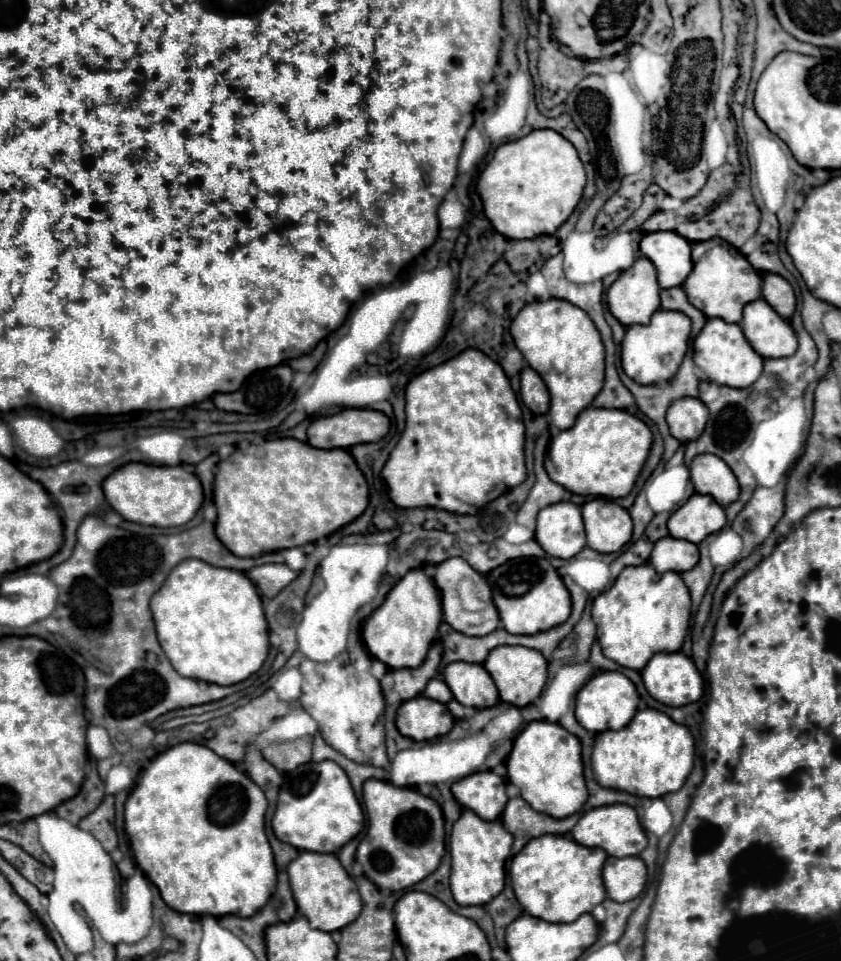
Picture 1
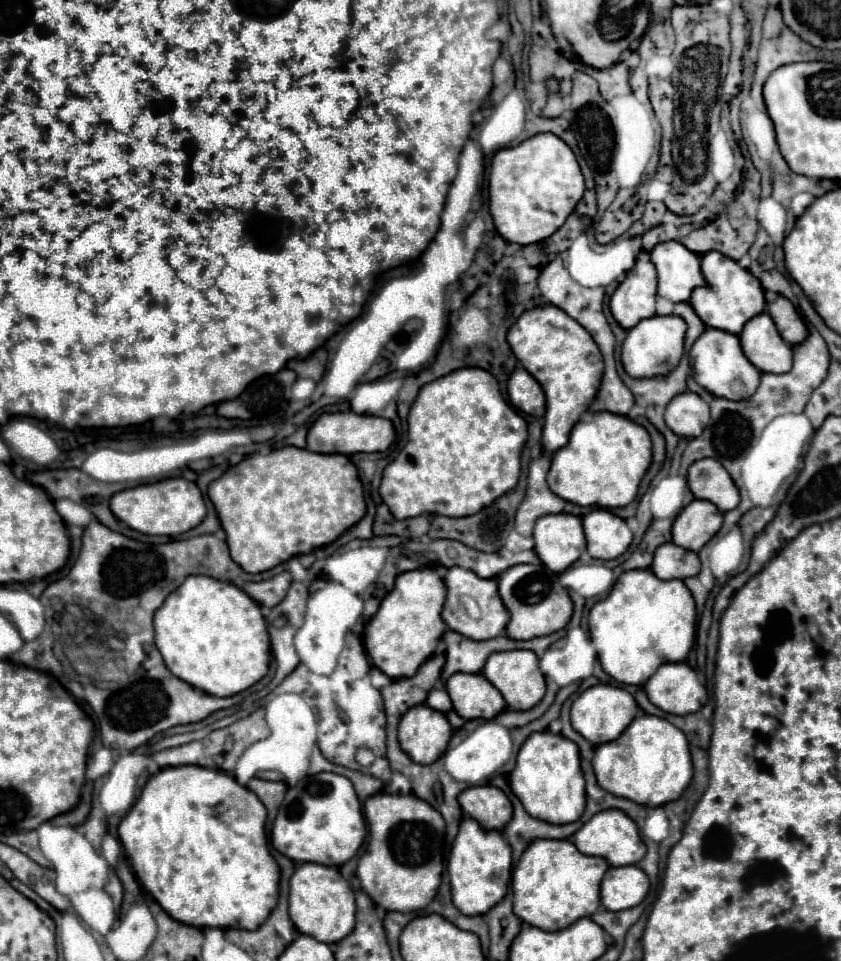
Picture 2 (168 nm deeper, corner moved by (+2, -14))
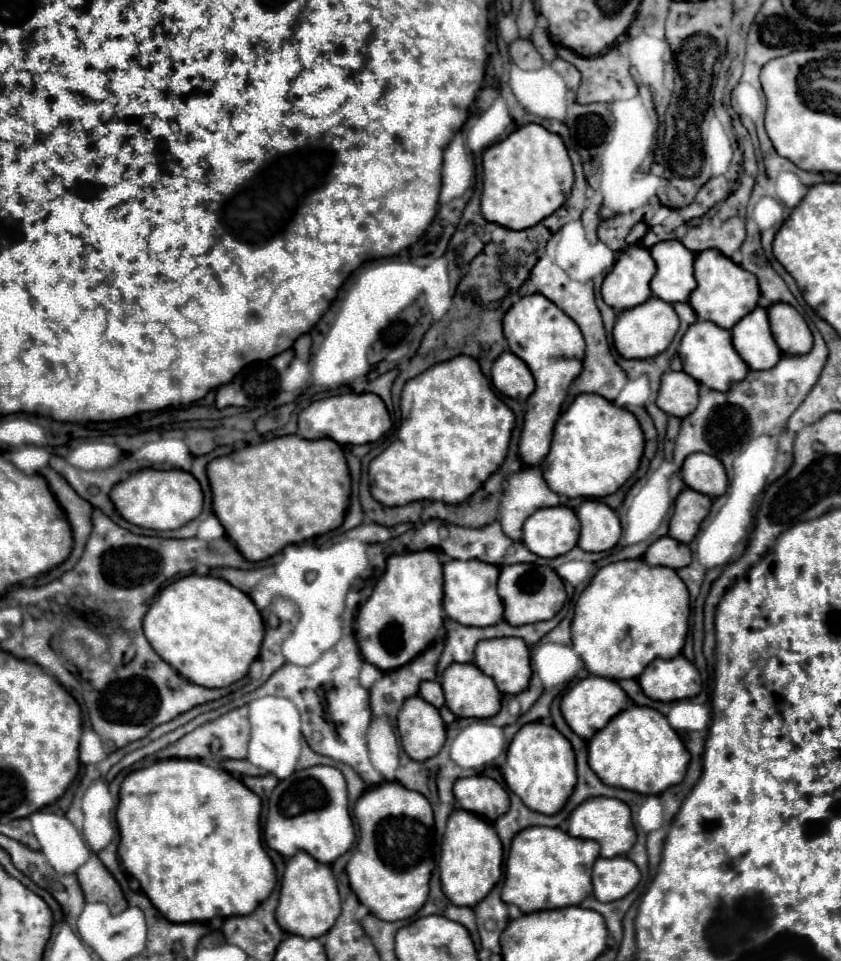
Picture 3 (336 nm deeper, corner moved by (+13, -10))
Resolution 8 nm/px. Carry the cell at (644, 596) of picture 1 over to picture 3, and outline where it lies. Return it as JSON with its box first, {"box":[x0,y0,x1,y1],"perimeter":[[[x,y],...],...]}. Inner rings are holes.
{"box":[570,559,688,681],"perimeter":[[[644,559],[616,561],[600,567],[590,585],[580,593],[570,625],[572,643],[580,651],[582,661],[592,675],[608,677],[614,681],[636,679],[652,659],[674,659],[682,653],[688,633],[688,617],[688,589],[684,581],[676,575],[676,571],[672,571],[670,567],[650,567],[648,563],[644,563]]]}

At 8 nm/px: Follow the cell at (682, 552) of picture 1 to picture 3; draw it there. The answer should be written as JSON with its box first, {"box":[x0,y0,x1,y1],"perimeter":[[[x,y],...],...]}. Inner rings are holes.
{"box":[644,535,692,569],"perimeter":[[[668,535],[654,541],[648,547],[648,551],[644,553],[644,561],[648,565],[664,565],[664,567],[672,567],[672,569],[686,567],[690,563],[690,559],[692,559],[690,547]]]}

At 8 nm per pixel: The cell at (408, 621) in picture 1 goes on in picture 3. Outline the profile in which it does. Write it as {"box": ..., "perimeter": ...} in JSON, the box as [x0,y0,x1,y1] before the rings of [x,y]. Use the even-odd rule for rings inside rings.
{"box":[356,549,444,671],"perimeter":[[[422,549],[392,555],[370,599],[356,617],[356,641],[364,659],[382,671],[402,667],[424,651],[444,625],[442,563],[438,551]]]}

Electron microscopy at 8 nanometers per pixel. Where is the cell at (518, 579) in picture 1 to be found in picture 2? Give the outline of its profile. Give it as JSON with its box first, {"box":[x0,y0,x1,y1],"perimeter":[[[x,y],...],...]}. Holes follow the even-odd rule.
{"box":[497,565,573,641],"perimeter":[[[545,565],[511,567],[511,571],[499,575],[497,585],[503,605],[511,613],[511,619],[507,623],[507,637],[511,639],[527,641],[533,637],[551,635],[563,629],[573,615],[573,603],[567,595],[567,589],[561,587],[557,573],[549,571]]]}

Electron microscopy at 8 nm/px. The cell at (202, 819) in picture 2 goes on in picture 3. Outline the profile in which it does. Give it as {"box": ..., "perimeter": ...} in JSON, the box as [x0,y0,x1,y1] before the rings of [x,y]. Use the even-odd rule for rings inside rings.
{"box":[116,759,276,923],"perimeter":[[[164,759],[156,761],[144,769],[132,771],[120,785],[120,803],[116,809],[116,821],[120,829],[120,843],[118,843],[118,855],[124,865],[124,869],[140,881],[142,891],[150,897],[152,905],[172,923],[188,923],[188,921],[208,921],[210,917],[232,917],[232,915],[250,915],[274,889],[276,885],[276,869],[272,865],[272,859],[268,857],[266,849],[262,847],[260,839],[260,797],[250,791],[238,777],[224,769],[216,769],[210,765],[204,765],[198,759]]]}

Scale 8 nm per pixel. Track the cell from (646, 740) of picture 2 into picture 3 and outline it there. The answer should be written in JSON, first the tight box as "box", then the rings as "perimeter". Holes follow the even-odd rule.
{"box":[588,705,690,795],"perimeter":[[[632,705],[612,717],[608,727],[600,729],[588,741],[588,765],[610,787],[622,787],[644,795],[658,795],[670,785],[678,785],[690,761],[690,753],[670,727],[668,719],[652,707]]]}

